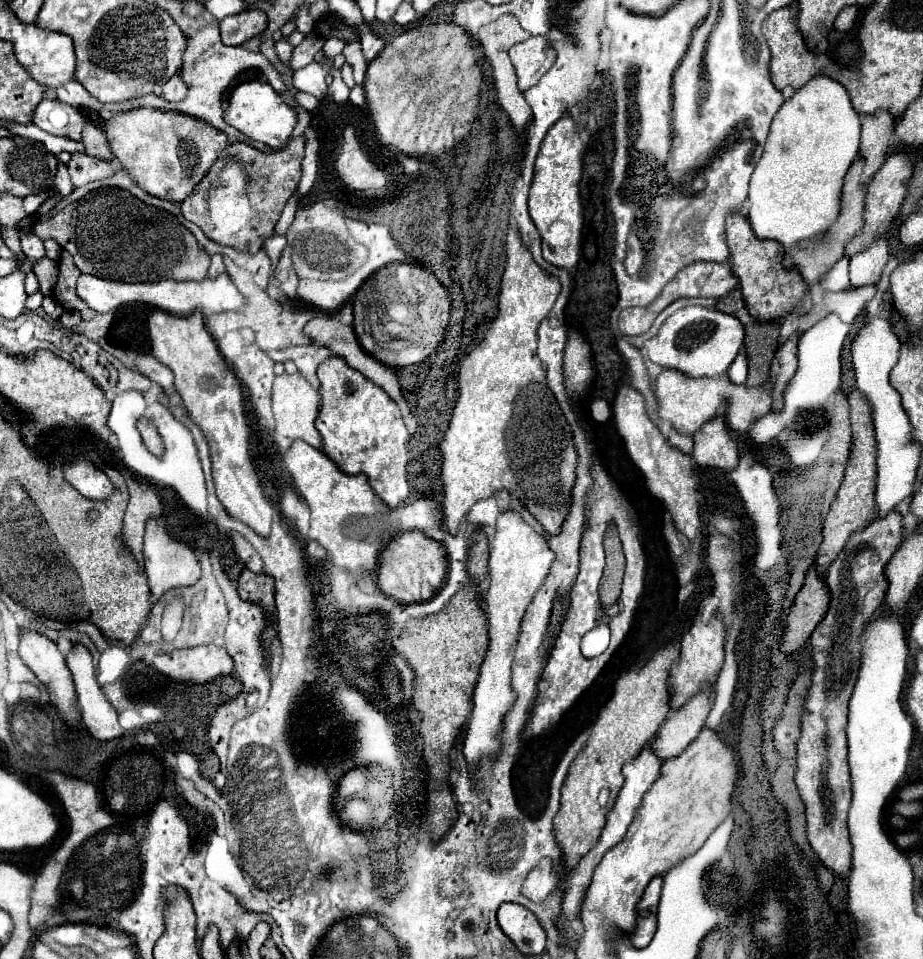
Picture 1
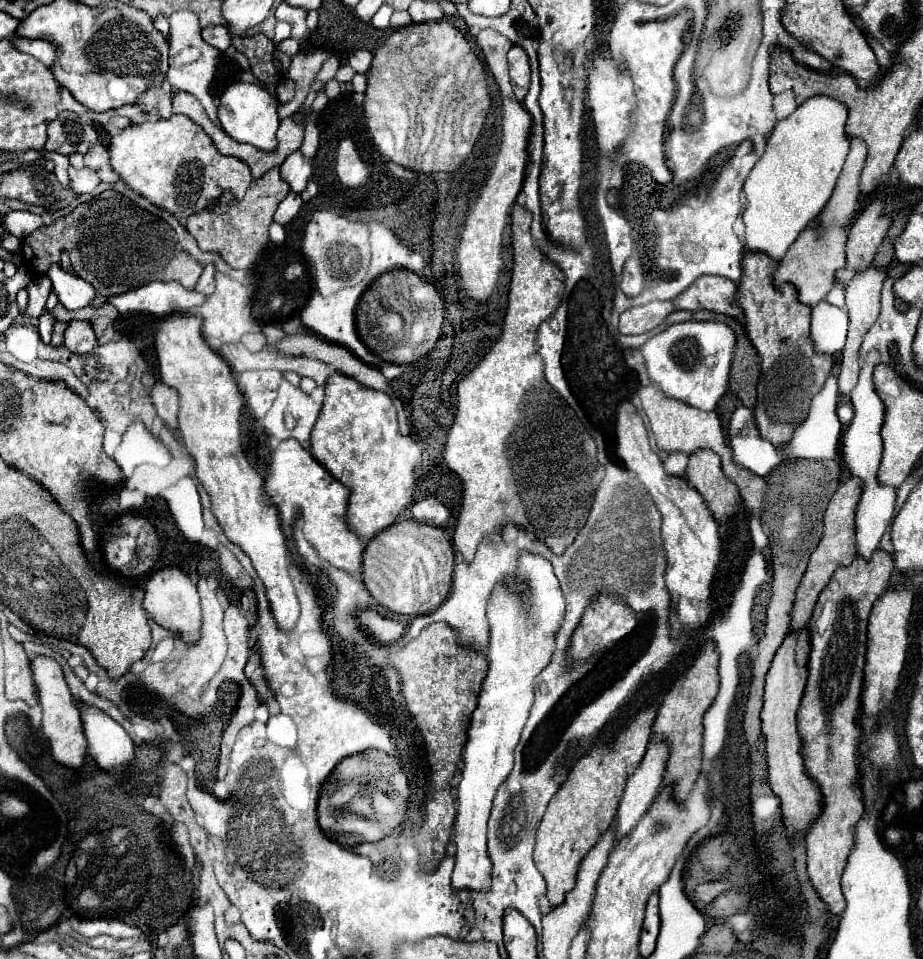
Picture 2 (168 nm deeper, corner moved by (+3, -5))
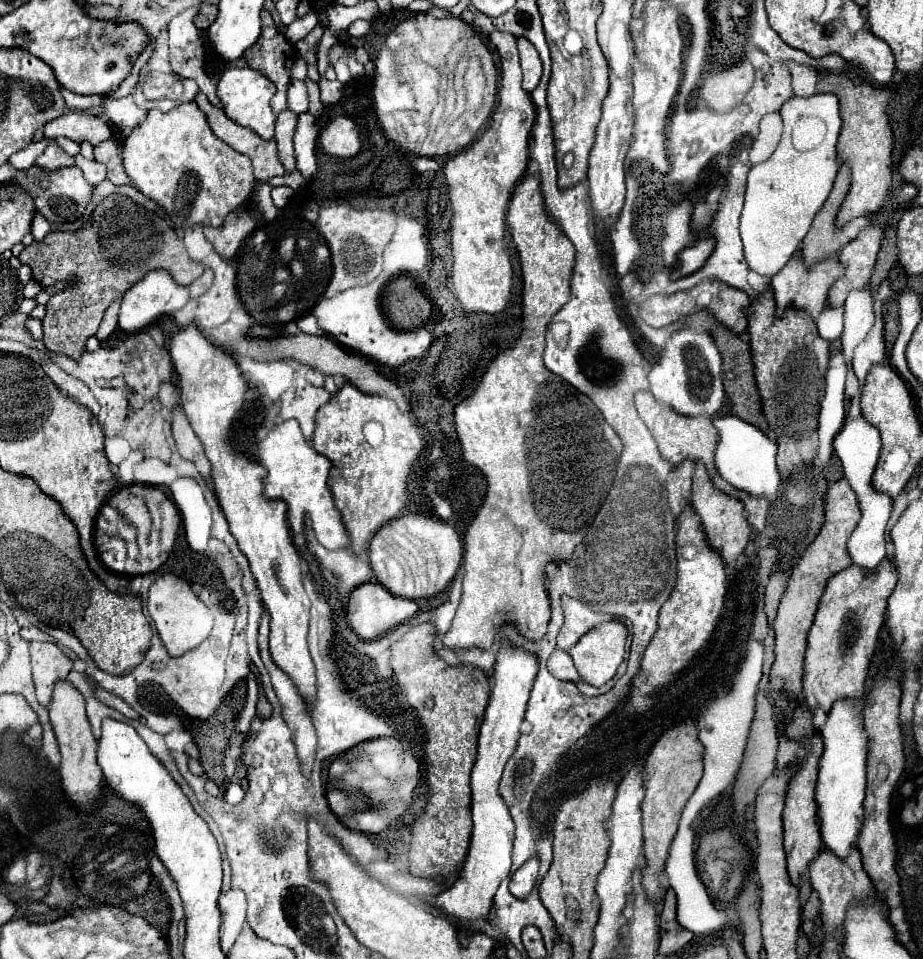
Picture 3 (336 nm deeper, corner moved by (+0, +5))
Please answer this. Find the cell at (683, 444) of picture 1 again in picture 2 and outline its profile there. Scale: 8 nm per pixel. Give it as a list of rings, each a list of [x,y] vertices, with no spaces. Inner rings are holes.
[[[669,453],[665,457],[665,461],[663,461],[665,471],[683,477],[685,475],[685,467],[687,467],[687,459],[689,459],[689,455],[685,455],[685,453]]]

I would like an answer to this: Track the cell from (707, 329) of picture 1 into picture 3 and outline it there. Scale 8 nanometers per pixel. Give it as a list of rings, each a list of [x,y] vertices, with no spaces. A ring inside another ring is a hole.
[[[688,327],[674,333],[658,363],[652,367],[650,393],[658,399],[658,403],[672,407],[676,413],[686,417],[714,417],[724,403],[724,387],[722,387],[722,359],[714,339],[708,333],[696,333]]]

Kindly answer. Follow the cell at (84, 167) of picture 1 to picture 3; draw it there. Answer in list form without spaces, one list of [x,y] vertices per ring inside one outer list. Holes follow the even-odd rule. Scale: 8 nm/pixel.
[[[76,155],[76,167],[82,169],[84,177],[92,183],[92,185],[98,185],[100,181],[106,179],[106,167],[100,165],[98,161],[88,161],[86,157],[82,155]]]

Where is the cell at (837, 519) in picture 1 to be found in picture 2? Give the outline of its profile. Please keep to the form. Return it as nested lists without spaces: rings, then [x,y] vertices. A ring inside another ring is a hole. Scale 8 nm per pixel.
[[[857,477],[845,481],[839,485],[839,489],[835,491],[835,495],[829,501],[829,507],[825,511],[825,519],[823,519],[823,539],[819,541],[817,549],[813,551],[807,571],[803,575],[801,585],[797,587],[797,597],[795,597],[795,607],[793,607],[793,621],[791,621],[791,629],[799,631],[803,627],[807,627],[809,617],[813,613],[815,601],[819,597],[819,593],[825,589],[825,585],[829,583],[833,571],[841,565],[849,565],[855,555],[857,555],[857,541],[853,541],[853,509],[857,507],[857,497],[861,497],[861,485],[857,485]]]

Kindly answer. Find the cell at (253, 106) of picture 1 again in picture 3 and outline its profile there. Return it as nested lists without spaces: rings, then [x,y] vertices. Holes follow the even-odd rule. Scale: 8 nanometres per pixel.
[[[230,67],[222,73],[220,83],[218,83],[218,99],[222,101],[222,109],[224,113],[234,119],[238,125],[242,127],[250,127],[252,131],[256,131],[262,139],[270,141],[274,137],[274,123],[276,123],[276,115],[270,107],[270,99],[274,95],[274,83],[270,79],[266,79],[260,71],[254,71],[250,67]]]

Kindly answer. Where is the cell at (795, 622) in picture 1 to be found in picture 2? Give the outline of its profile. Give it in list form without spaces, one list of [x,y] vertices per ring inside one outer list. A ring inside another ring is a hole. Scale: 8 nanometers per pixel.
[[[809,629],[801,631],[789,631],[785,635],[785,641],[781,643],[779,651],[773,657],[771,669],[767,673],[767,685],[763,693],[763,711],[761,711],[761,729],[765,735],[767,745],[767,765],[769,765],[769,783],[773,793],[781,799],[783,819],[787,825],[789,837],[795,833],[805,835],[807,827],[813,823],[817,813],[821,811],[821,793],[813,779],[805,775],[803,759],[801,759],[801,739],[797,737],[797,725],[795,725],[795,713],[799,709],[803,689],[807,683],[807,657],[809,657],[809,645],[811,635]]]

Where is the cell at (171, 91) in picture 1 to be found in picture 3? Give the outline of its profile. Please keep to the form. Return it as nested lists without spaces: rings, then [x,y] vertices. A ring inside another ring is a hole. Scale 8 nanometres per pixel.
[[[198,93],[196,105],[206,113],[210,129],[222,141],[226,141],[234,151],[244,153],[244,155],[248,155],[252,159],[254,177],[258,181],[266,181],[266,179],[284,175],[284,167],[278,161],[276,143],[274,141],[264,141],[252,129],[240,127],[238,123],[228,119],[220,107],[210,105],[210,101],[206,99],[204,93]]]

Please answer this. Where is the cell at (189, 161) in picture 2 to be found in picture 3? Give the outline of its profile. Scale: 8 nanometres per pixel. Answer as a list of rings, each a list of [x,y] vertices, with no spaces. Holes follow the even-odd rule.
[[[182,103],[172,111],[164,113],[160,109],[150,109],[146,121],[136,127],[122,147],[124,169],[132,179],[132,185],[160,205],[172,219],[172,227],[180,233],[192,229],[194,225],[202,227],[220,227],[224,217],[234,209],[242,207],[252,199],[252,189],[256,179],[252,175],[252,163],[246,155],[236,153],[230,145],[218,139],[206,123],[206,115],[198,109],[196,103]]]

